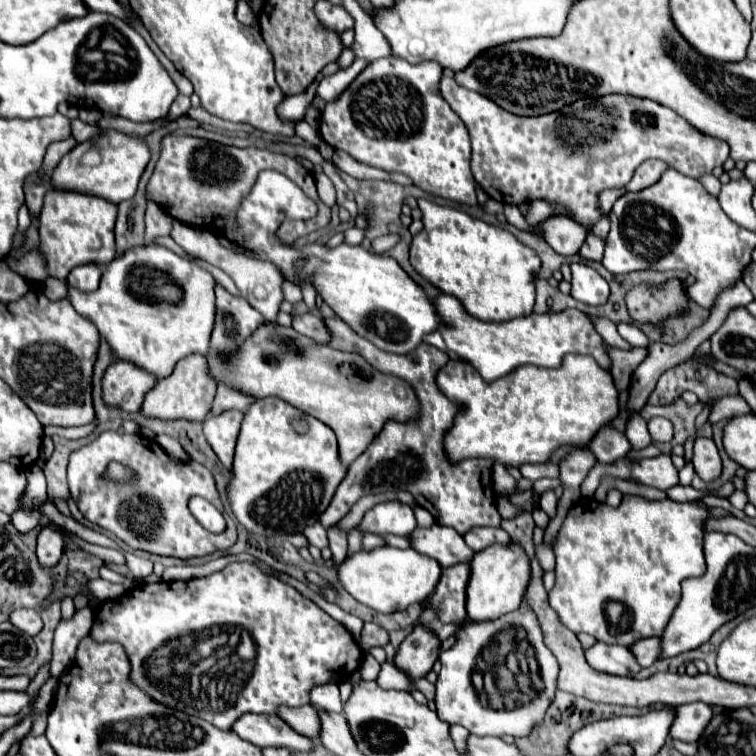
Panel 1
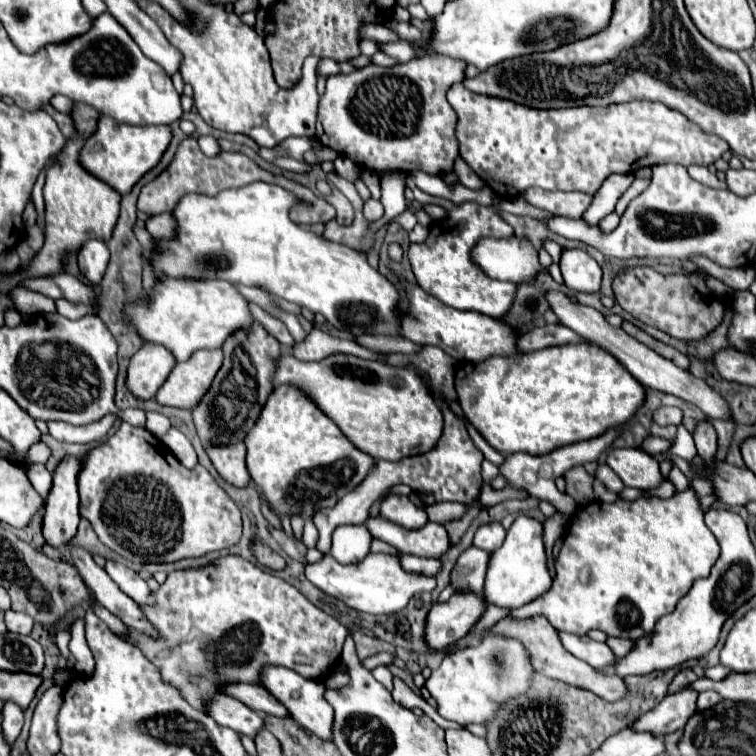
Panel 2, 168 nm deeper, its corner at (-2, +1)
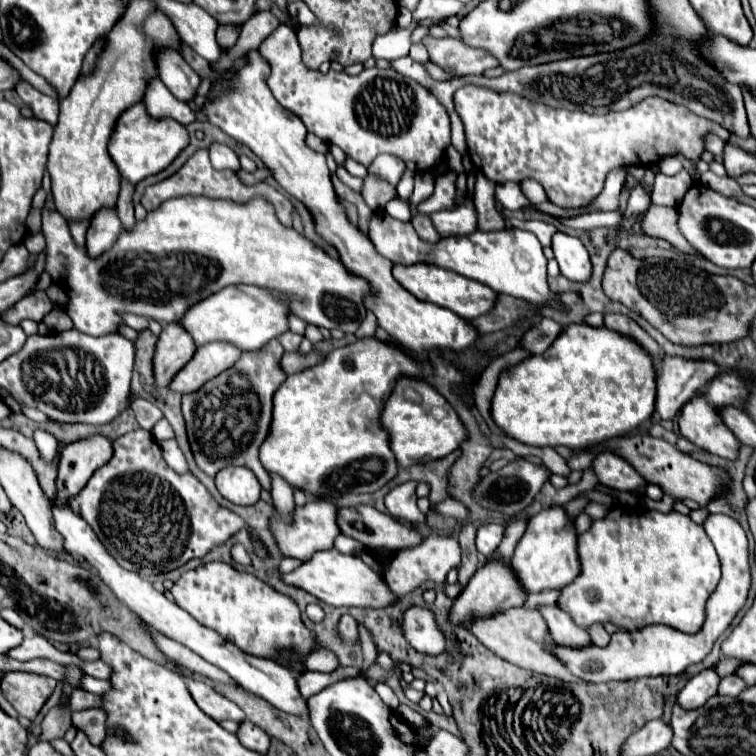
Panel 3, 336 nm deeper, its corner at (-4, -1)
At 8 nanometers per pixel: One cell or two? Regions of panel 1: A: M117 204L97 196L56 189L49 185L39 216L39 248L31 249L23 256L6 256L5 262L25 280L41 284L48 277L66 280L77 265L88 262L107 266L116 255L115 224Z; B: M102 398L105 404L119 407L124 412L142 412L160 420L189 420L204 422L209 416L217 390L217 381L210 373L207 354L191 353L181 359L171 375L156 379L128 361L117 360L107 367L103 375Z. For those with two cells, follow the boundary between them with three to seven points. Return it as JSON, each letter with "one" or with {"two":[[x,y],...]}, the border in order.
{"A":"one","B":{"two":[[157,380],[145,394],[140,405],[141,411]]}}

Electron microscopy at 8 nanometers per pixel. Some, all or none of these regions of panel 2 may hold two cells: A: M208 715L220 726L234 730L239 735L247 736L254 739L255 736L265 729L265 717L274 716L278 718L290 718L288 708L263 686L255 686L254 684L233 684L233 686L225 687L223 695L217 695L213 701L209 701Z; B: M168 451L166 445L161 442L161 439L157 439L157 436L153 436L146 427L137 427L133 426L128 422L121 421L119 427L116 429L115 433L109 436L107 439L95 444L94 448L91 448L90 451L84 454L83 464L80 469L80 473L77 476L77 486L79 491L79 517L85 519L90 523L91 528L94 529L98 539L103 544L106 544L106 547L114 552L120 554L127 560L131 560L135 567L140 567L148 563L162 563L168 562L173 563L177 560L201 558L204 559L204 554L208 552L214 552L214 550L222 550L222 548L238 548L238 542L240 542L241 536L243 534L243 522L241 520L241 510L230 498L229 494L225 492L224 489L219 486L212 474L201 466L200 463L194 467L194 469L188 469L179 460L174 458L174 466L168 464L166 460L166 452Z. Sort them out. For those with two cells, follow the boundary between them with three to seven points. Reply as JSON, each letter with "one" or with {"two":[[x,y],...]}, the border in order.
{"A":{"two":[[224,694],[235,697],[265,716]]},"B":"one"}

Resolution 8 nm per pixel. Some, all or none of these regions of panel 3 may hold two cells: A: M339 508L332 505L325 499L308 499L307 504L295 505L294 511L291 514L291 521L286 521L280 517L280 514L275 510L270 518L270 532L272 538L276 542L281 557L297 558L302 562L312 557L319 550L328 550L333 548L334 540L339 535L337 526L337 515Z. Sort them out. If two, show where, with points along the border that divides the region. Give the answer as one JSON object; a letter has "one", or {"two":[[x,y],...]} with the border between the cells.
{"A":"one"}

